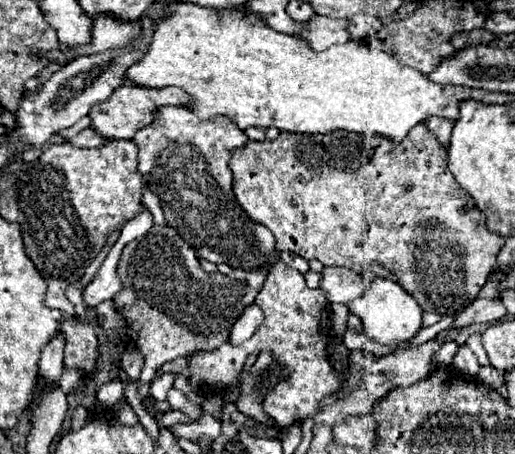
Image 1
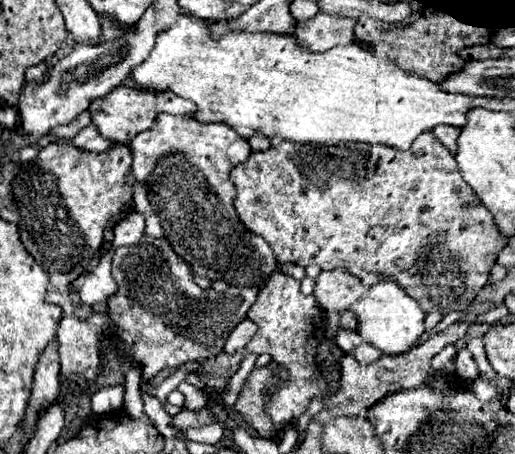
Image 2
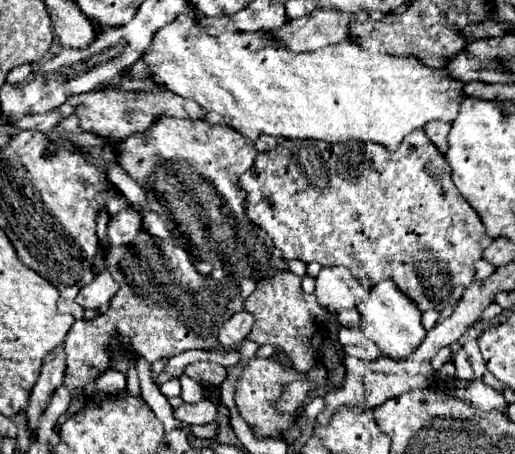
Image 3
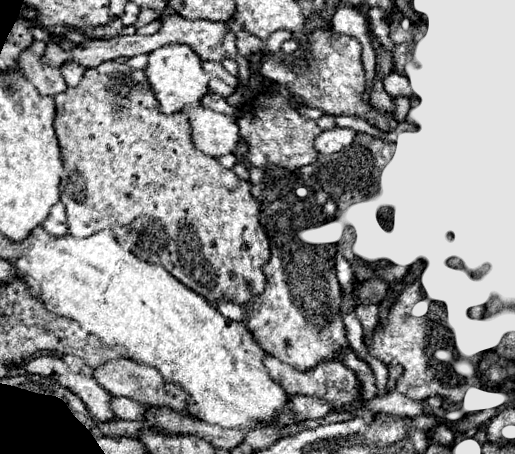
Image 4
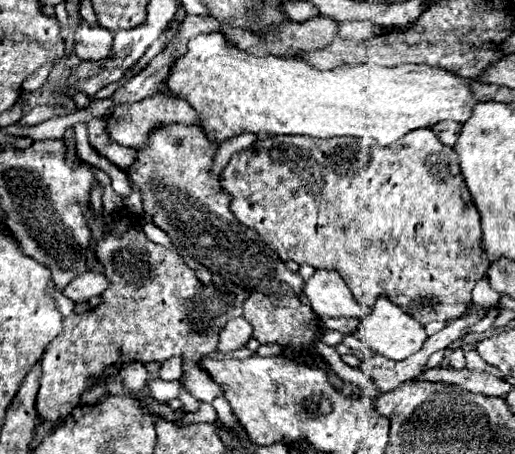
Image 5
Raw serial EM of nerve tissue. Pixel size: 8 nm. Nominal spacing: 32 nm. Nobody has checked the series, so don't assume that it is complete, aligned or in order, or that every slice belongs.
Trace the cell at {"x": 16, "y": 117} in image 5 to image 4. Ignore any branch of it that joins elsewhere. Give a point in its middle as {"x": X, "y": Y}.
{"x": 442, "y": 435}

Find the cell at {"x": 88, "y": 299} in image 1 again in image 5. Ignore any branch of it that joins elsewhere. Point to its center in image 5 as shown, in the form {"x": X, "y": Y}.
{"x": 92, "y": 284}

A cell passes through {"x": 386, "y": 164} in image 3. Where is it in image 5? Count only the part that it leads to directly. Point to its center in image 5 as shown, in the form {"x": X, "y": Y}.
{"x": 399, "y": 218}

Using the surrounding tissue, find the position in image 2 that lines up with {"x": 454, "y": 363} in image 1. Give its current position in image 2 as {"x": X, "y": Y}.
{"x": 454, "y": 365}

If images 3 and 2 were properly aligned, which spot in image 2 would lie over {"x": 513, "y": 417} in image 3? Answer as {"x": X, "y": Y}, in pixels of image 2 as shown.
{"x": 512, "y": 411}

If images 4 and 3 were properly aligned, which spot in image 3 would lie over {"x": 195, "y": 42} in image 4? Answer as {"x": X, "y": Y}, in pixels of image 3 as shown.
{"x": 395, "y": 370}

